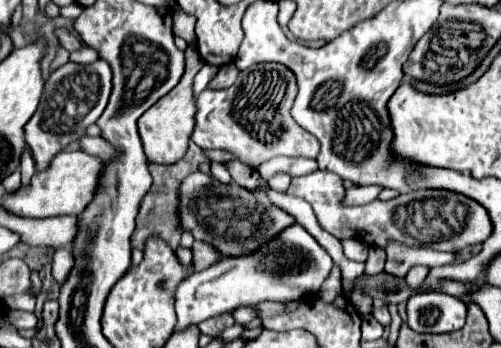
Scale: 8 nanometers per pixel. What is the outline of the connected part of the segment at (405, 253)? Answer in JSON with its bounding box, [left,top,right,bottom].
[385,240,455,278]

